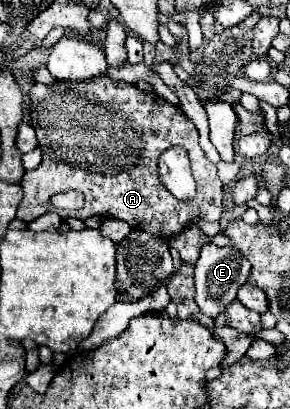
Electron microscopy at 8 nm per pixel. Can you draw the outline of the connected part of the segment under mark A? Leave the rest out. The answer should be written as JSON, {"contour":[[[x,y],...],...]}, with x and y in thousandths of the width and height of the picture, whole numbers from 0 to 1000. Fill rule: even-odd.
{"contour":[[[379,188],[310,193],[310,198],[200,198],[186,208],[124,203],[103,218],[103,267],[110,267],[110,311],[124,315],[131,355],[145,364],[145,403],[90,418],[76,433],[83,482],[62,501],[55,531],[76,540],[117,540],[124,531],[152,526],[159,516],[193,516],[214,535],[262,531],[276,540],[324,531],[324,526],[393,526],[400,535],[434,540],[455,560],[490,560],[517,575],[552,575],[538,560],[579,555],[572,540],[614,526],[676,521],[662,535],[697,531],[710,535],[710,516],[766,516],[766,447],[752,438],[745,403],[731,403],[686,355],[686,328],[662,296],[628,276],[621,262],[600,262],[572,242],[545,237],[538,227],[497,227],[455,203],[386,198]],[[621,355],[648,369],[669,443],[683,452],[683,477],[655,491],[614,491],[579,462],[545,443],[538,399],[566,364]],[[228,467],[276,467],[297,482],[297,496],[276,516],[200,516],[179,506],[172,482],[186,472]]]}

